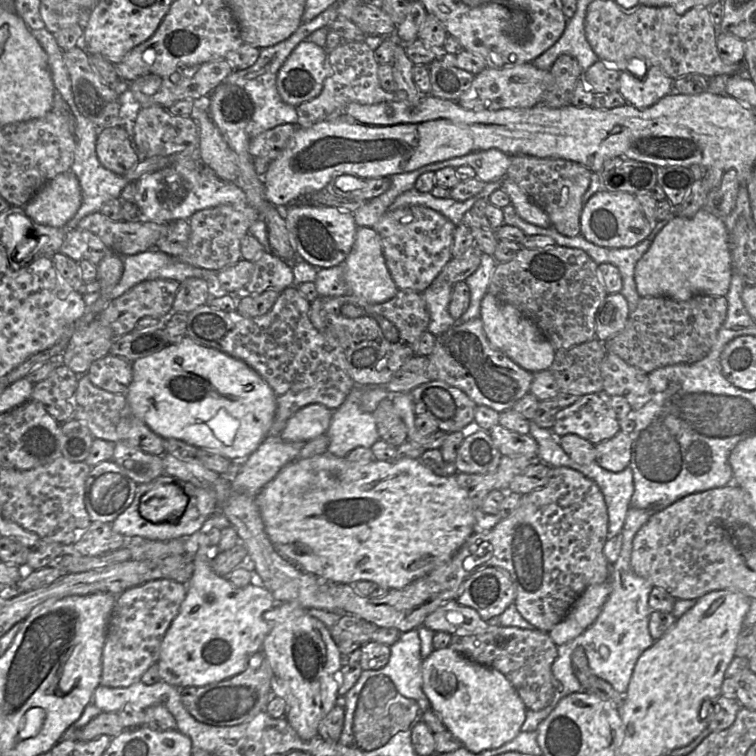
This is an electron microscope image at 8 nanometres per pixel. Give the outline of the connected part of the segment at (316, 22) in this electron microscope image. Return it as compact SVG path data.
M338 4L331 5L314 19L302 23L299 28L286 40L270 47L260 49L257 61L249 68L234 70L223 82L236 85L242 88L250 97L253 103L253 114L247 126L247 134L253 138L257 135L282 124L296 124L298 114L296 107L285 103L277 90L276 80L280 67L296 48L296 46L306 40L313 32L329 25L338 18Z

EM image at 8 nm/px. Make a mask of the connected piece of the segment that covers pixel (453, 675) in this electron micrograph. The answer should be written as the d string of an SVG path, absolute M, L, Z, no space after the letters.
M450 647L432 651L422 660L422 690L442 723L467 750L480 753L499 748L521 732L527 708L505 675L478 664Z

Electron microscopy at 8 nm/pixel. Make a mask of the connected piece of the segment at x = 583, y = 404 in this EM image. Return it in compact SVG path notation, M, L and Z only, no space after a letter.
M602 390L580 396L572 405L561 408L555 416L551 431L556 437L574 434L596 445L614 437L620 431L620 427L616 414L610 405L610 396Z

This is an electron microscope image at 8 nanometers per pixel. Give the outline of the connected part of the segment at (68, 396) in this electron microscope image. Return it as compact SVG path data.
M59 363L44 380L34 384L31 399L40 402L60 424L75 415L75 393L79 375Z

